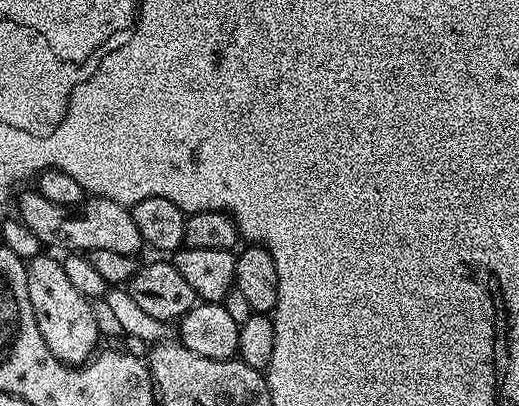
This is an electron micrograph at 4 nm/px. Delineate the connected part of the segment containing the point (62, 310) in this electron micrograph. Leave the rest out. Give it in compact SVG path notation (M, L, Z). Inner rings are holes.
M47 254L31 258L27 264L27 281L33 318L37 318L37 330L41 330L41 338L45 338L49 350L53 350L56 358L68 362L86 362L96 355L101 337L97 321L93 318L91 300L69 282L62 259L54 260Z

